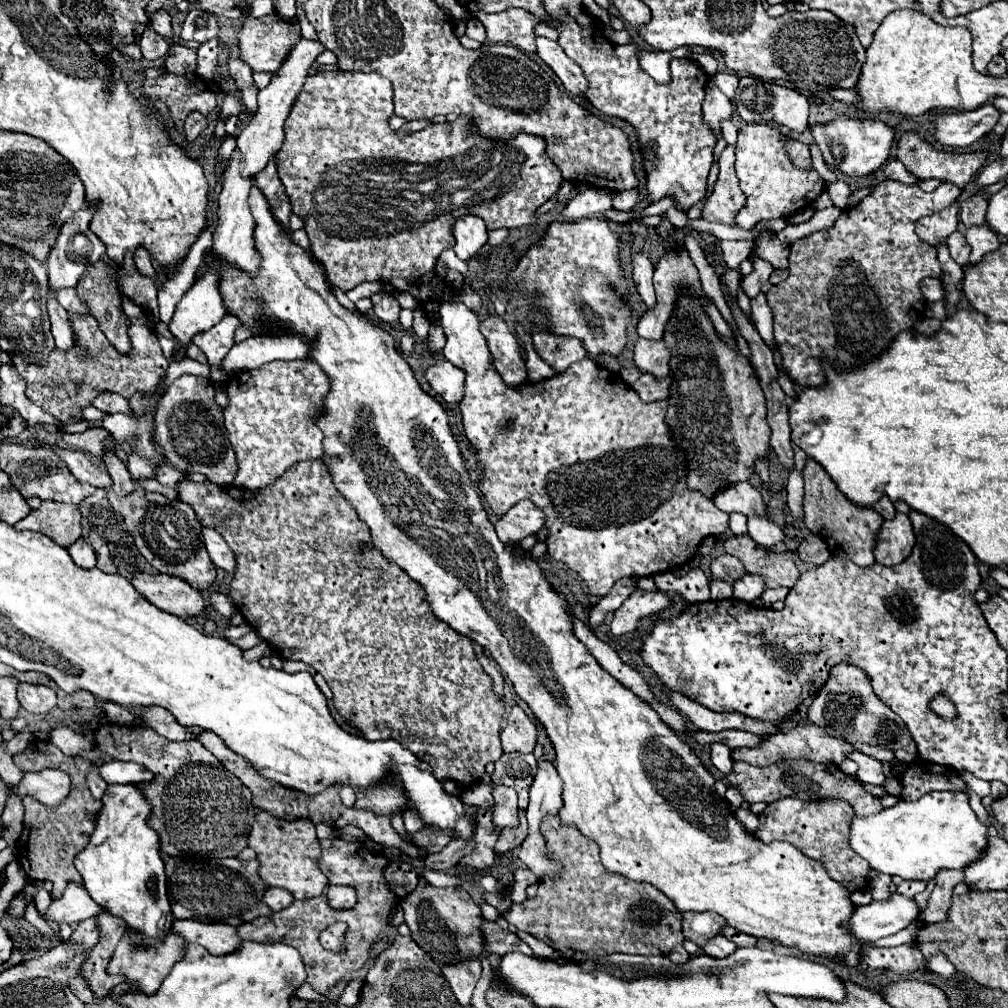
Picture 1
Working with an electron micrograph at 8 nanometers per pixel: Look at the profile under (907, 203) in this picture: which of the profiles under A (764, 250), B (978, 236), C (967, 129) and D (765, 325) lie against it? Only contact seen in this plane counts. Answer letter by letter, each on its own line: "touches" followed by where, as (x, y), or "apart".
A: touches (788, 256)
B: apart
C: apart
D: touches (773, 333)

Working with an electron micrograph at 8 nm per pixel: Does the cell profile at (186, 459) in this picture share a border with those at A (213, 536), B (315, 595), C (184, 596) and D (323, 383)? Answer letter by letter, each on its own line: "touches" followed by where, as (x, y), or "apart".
A: apart
B: touches (218, 483)
C: apart
D: touches (230, 445)

